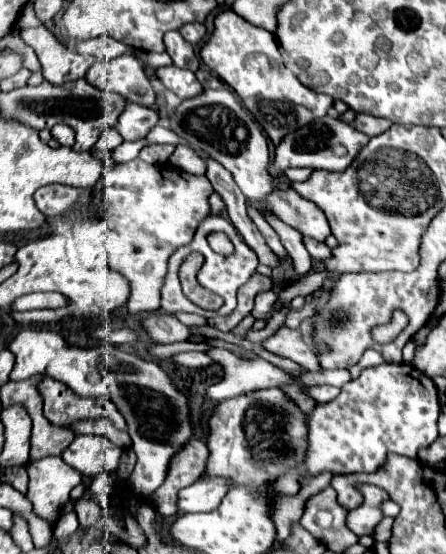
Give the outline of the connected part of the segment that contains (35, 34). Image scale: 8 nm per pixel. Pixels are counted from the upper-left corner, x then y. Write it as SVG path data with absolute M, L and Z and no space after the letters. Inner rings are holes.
M45 27L35 29L23 29L21 31L23 41L31 45L41 61L43 77L51 85L63 85L69 81L77 81L85 77L87 69L95 63L93 55L79 55L73 51L67 51L53 33L49 33Z

